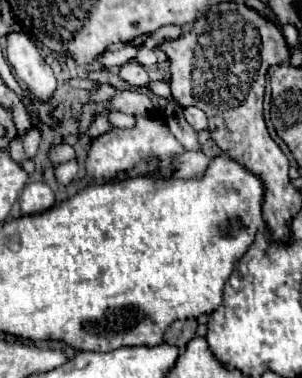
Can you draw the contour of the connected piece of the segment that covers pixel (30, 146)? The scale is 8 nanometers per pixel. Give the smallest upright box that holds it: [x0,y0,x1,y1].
[23,132,41,158]

